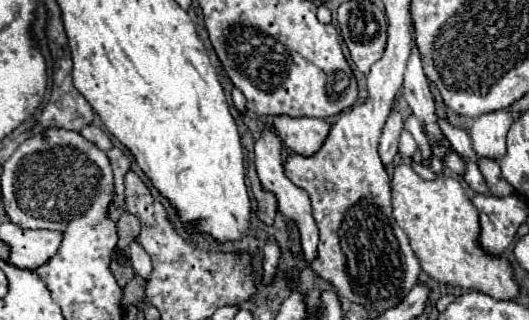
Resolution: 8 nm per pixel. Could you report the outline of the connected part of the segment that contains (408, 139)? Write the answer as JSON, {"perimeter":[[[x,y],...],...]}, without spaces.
{"perimeter":[[[404,130],[402,136],[400,136],[400,154],[402,154],[402,156],[412,156],[416,148],[418,148],[416,140],[410,136],[408,130]]]}

